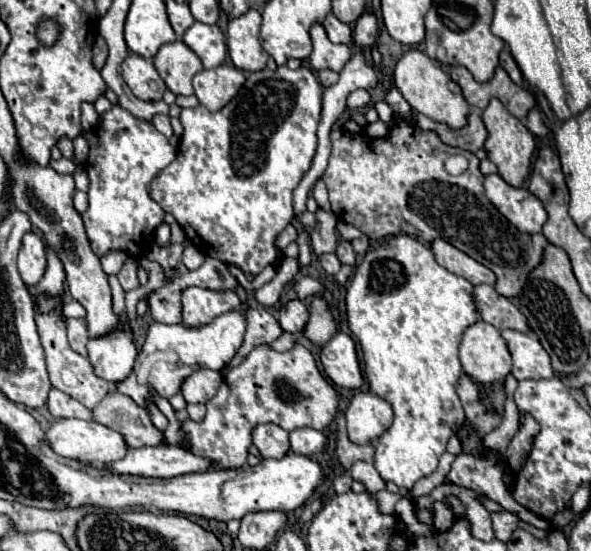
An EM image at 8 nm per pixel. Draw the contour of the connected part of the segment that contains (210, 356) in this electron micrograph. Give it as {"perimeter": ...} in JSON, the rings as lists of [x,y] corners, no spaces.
{"perimeter":[[[226,312],[202,328],[186,328],[182,324],[168,326],[168,324],[154,322],[148,328],[146,342],[136,358],[132,374],[114,386],[118,392],[124,392],[124,396],[136,400],[136,404],[148,410],[148,406],[154,406],[154,398],[152,398],[154,390],[162,398],[170,398],[182,390],[182,382],[196,370],[224,368],[240,348],[244,338],[244,328],[246,322],[244,322],[244,314],[240,312]]]}

